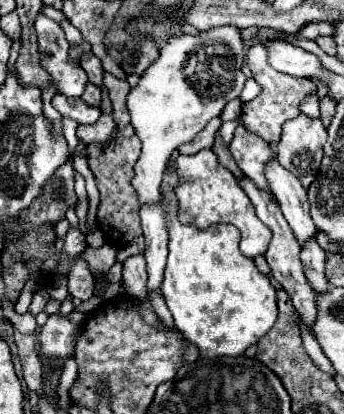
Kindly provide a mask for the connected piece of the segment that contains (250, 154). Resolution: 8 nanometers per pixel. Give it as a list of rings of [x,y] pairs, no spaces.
[[[239,125],[237,131],[235,131],[235,135],[233,135],[233,141],[229,143],[229,151],[231,151],[235,163],[239,165],[239,169],[241,169],[259,189],[265,189],[267,193],[271,193],[269,183],[267,183],[267,179],[265,179],[265,167],[267,167],[267,163],[269,163],[271,159],[275,159],[273,149],[271,149],[267,143],[251,137],[251,135],[243,129],[243,125]]]

